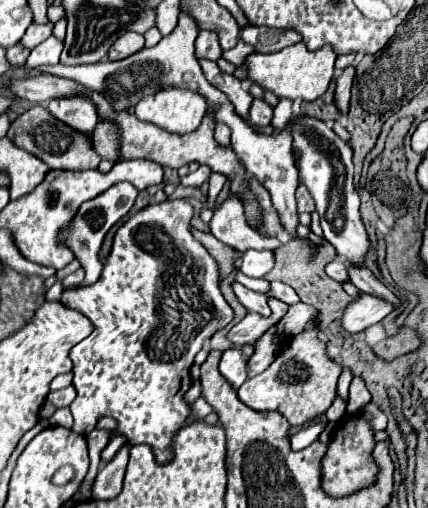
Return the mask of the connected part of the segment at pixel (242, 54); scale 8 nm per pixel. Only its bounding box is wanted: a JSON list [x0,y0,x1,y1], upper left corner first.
[223,39,255,65]

